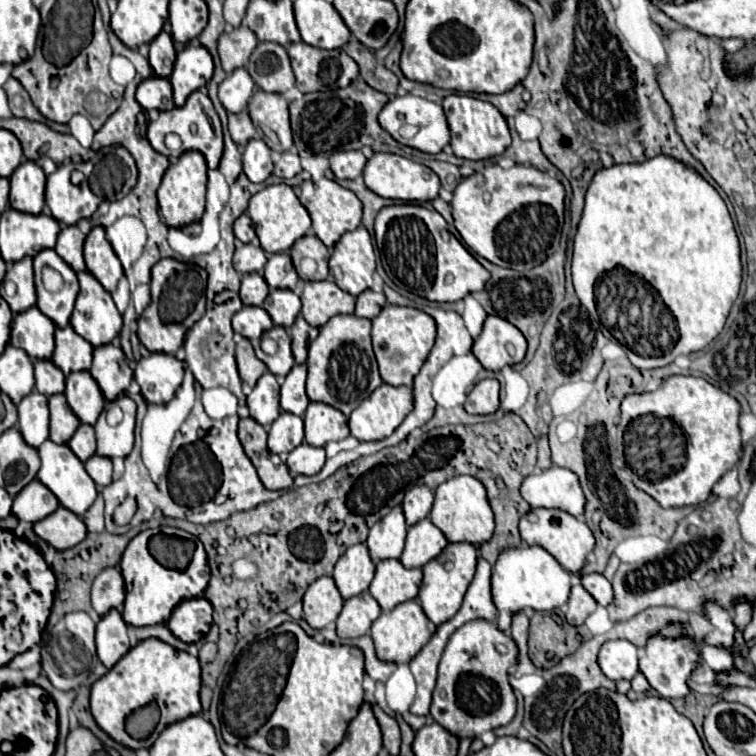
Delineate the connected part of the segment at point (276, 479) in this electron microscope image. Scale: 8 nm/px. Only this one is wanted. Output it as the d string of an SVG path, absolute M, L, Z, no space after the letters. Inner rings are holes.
M253 418L239 420L239 440L265 488L287 490L293 486L293 476L287 464L267 448L267 430L259 422Z

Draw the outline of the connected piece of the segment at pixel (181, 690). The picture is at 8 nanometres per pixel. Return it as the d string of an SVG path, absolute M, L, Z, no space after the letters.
M155 638L139 642L135 648L131 648L103 678L99 678L91 688L91 712L97 722L97 726L113 738L117 744L125 748L149 748L151 742L139 742L129 740L129 734L125 732L125 720L127 716L149 704L157 702L161 712L171 710L171 724L181 722L189 716L195 716L201 712L201 668L199 660L193 658L187 652L179 652L171 648L165 642L159 642Z

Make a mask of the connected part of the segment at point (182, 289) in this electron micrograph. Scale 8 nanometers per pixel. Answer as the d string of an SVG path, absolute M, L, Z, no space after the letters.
M159 260L151 270L151 304L139 316L137 336L149 352L175 354L181 346L189 326L205 314L205 282L207 272L195 264L181 264L177 260Z

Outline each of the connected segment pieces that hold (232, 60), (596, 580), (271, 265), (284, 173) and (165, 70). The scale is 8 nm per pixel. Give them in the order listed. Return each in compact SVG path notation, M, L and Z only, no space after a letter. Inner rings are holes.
M243 22L241 26L223 32L219 38L219 58L221 58L221 66L225 72L233 72L235 68L241 68L247 64L253 48L257 46L257 36L255 32Z
M589 574L581 578L581 584L585 586L585 590L601 604L601 606L609 606L615 598L613 590L611 590L611 582L601 576L601 574Z
M287 252L269 256L265 264L265 280L271 288L289 288L289 290L299 288L299 276Z
M281 152L275 160L275 170L273 174L279 178L293 178L295 174L299 174L303 168L299 164L299 156L293 152Z
M161 32L149 48L149 64L159 78L169 78L175 62L175 46L173 38L167 32Z

